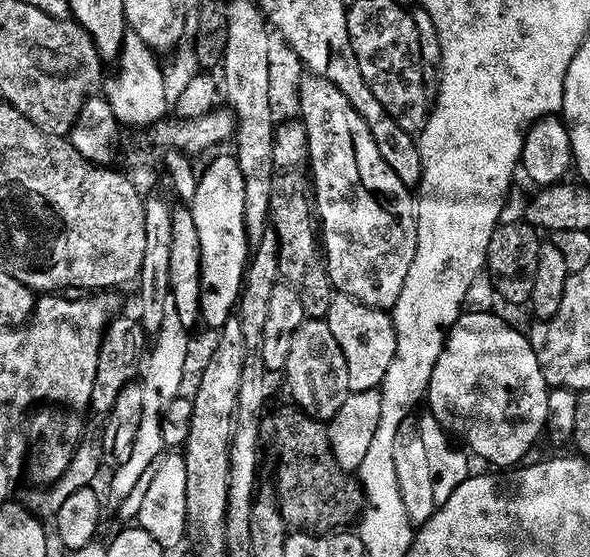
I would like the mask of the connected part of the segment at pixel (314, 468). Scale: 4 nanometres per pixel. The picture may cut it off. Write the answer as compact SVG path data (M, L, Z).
M301 409L292 410L281 411L273 419L273 443L277 446L275 494L282 515L290 528L319 536L352 528L367 506L364 487L339 465L328 426Z

